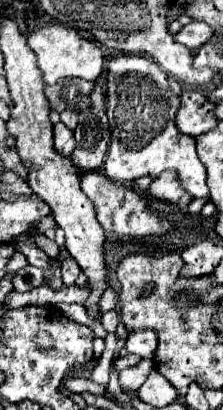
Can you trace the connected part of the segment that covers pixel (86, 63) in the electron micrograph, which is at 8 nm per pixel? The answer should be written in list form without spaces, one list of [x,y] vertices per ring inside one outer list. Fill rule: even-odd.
[[[51,23],[33,31],[29,37],[29,47],[37,55],[37,65],[43,71],[43,81],[47,85],[53,85],[63,77],[81,77],[87,81],[97,81],[107,61],[105,51],[97,41],[85,39],[77,29],[71,29],[59,23]]]

